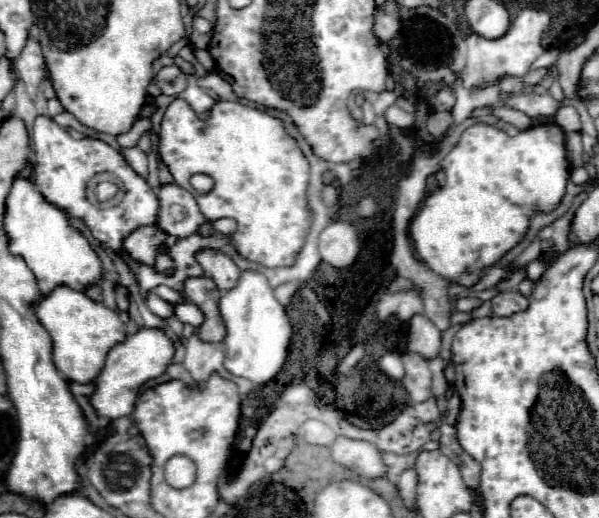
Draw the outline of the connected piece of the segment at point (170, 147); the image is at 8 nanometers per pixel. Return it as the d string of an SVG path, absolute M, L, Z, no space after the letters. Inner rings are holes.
M176 98L168 106L162 120L160 158L170 168L176 184L190 190L196 196L196 202L206 218L214 220L214 218L230 216L238 220L234 242L244 258L270 268L286 266L294 262L294 256L302 248L312 220L306 208L306 186L310 178L310 168L296 140L292 140L284 132L284 124L278 118L270 116L264 110L248 108L240 102L218 102L212 108L210 116L202 120L194 114L194 110L184 100ZM194 174L208 174L216 182L216 190L210 190L208 194L198 194L190 184L190 176Z

